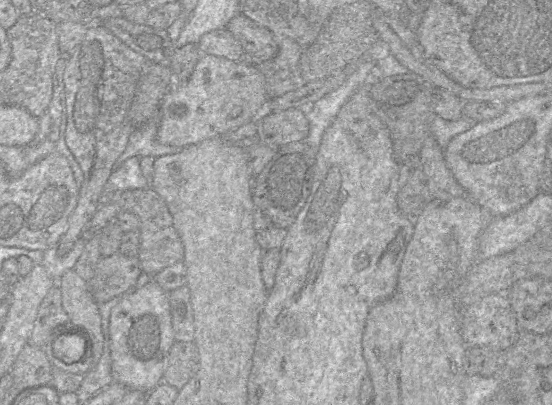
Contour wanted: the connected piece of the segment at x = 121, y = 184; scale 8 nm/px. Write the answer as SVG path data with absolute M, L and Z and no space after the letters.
M130 157L118 169L112 171L103 191L107 193L125 192L145 188L150 188L150 186L141 171L140 158Z

